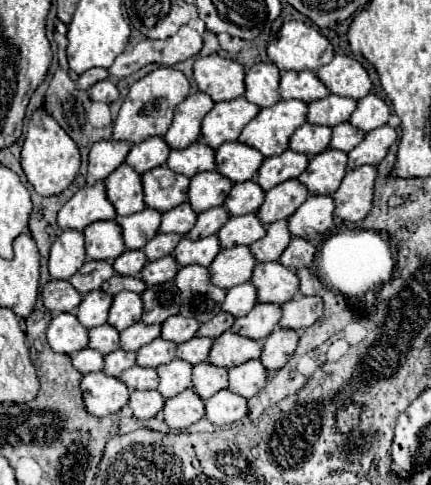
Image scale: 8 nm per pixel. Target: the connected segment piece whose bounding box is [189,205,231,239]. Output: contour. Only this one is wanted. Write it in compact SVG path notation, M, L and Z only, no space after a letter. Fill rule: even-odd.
M221 205L221 207L213 207L209 211L203 211L197 217L195 227L189 231L189 239L203 239L209 235L217 235L217 231L229 221L229 211Z

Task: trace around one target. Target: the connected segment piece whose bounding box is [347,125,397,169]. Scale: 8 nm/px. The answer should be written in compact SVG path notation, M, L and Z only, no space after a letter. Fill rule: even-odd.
M389 125L377 127L365 135L365 139L349 153L349 169L357 169L361 165L377 165L385 159L389 147L397 141L397 131Z

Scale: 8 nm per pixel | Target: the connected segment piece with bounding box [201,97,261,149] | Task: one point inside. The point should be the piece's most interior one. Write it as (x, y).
(224, 122)

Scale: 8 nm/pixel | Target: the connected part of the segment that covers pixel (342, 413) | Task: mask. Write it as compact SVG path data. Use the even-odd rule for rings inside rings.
M349 405L347 409L339 409L337 427L341 431L349 431L351 427L357 425L357 419L359 419L359 405Z

